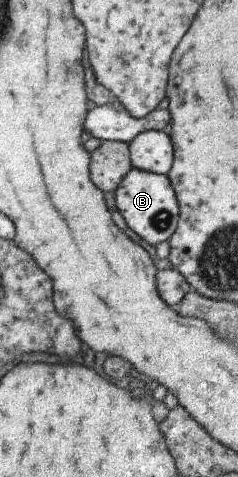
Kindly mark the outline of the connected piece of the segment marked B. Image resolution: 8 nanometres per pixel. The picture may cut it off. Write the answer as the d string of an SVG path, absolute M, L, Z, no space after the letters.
M132 167L113 191L115 207L123 217L126 227L139 236L144 243L157 245L167 241L175 231L178 220L177 200L166 175L154 174Z

